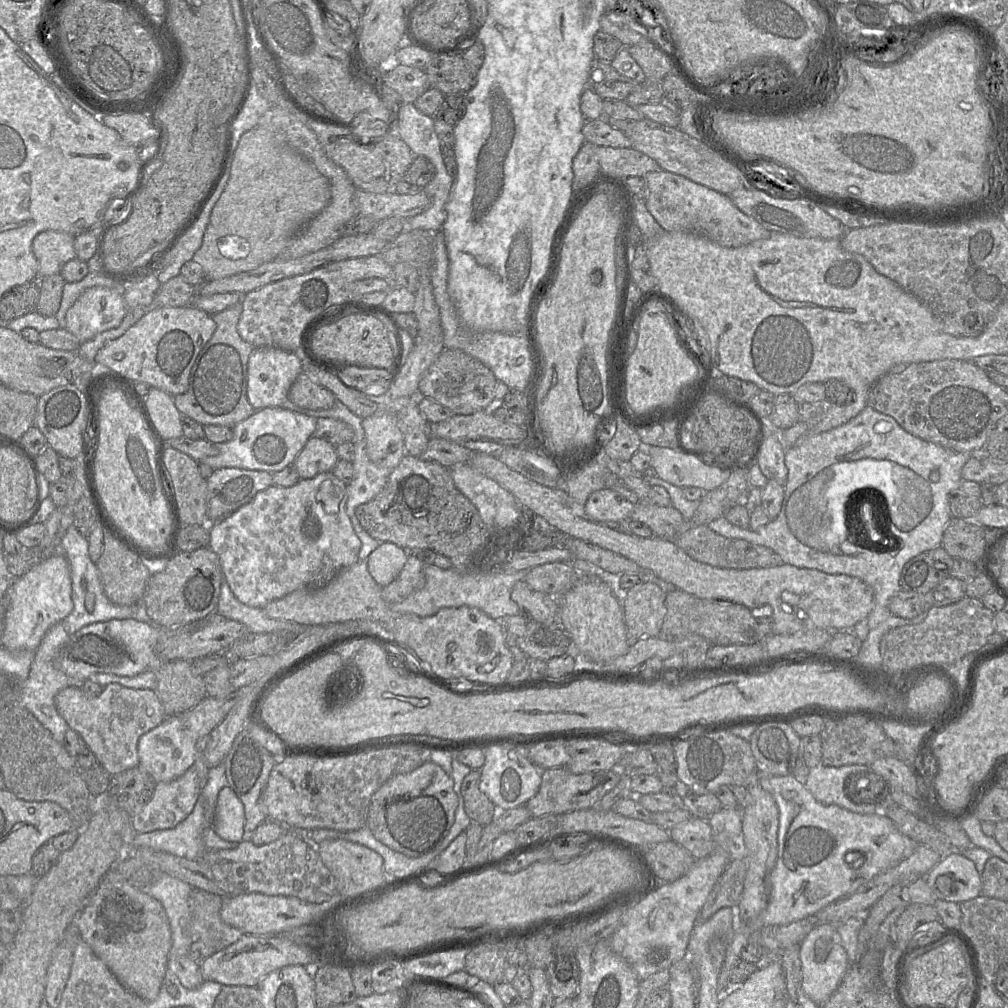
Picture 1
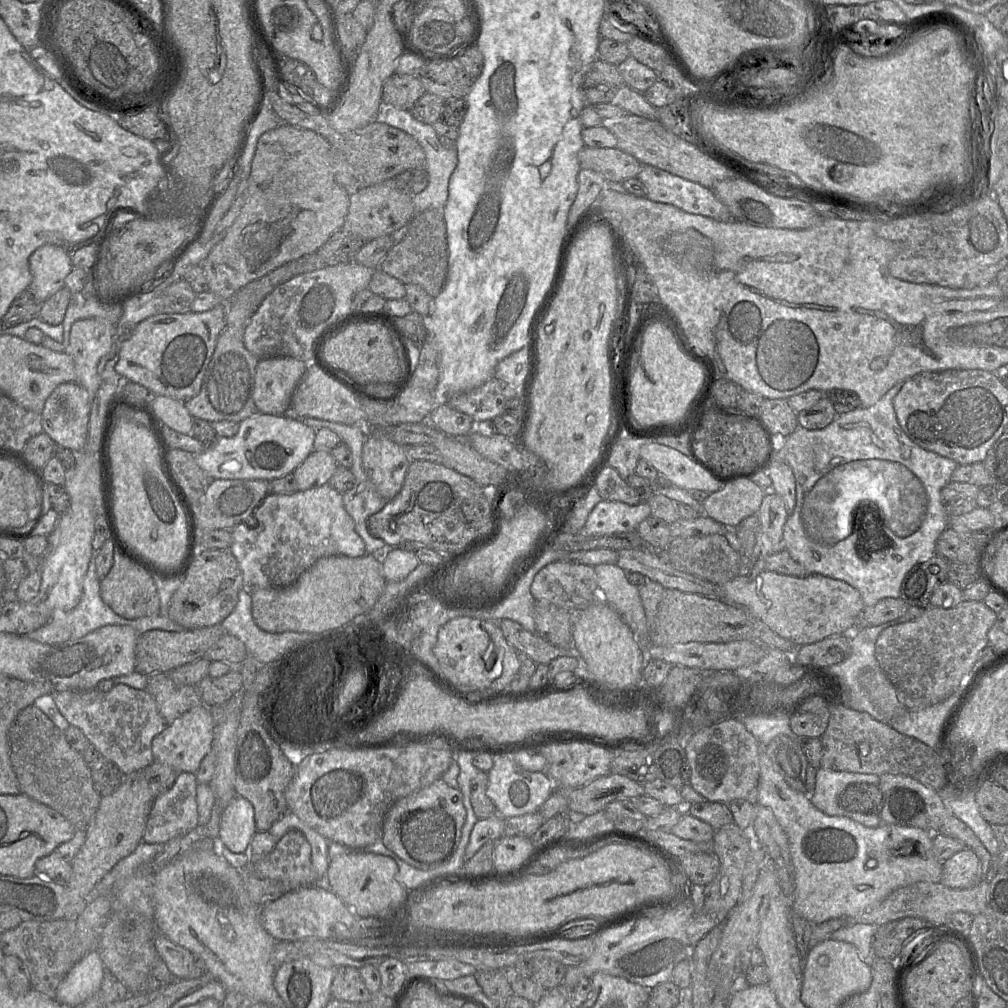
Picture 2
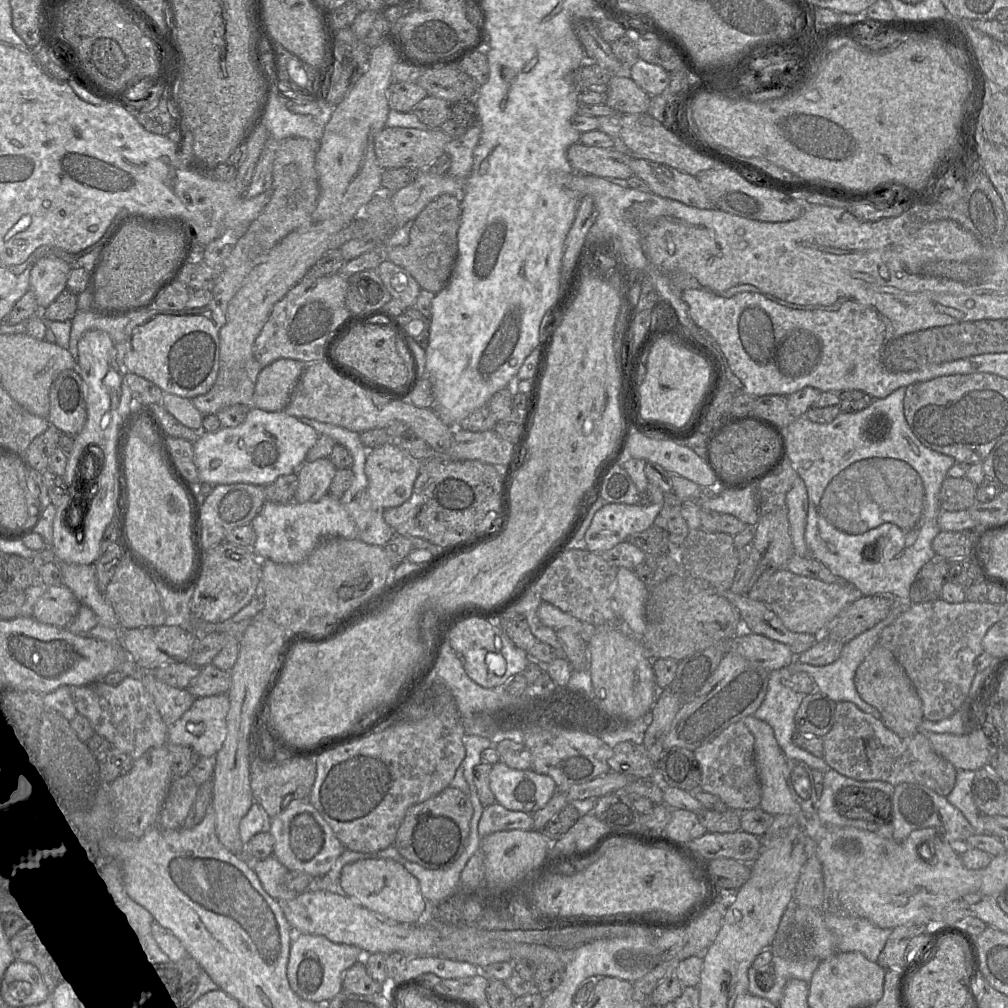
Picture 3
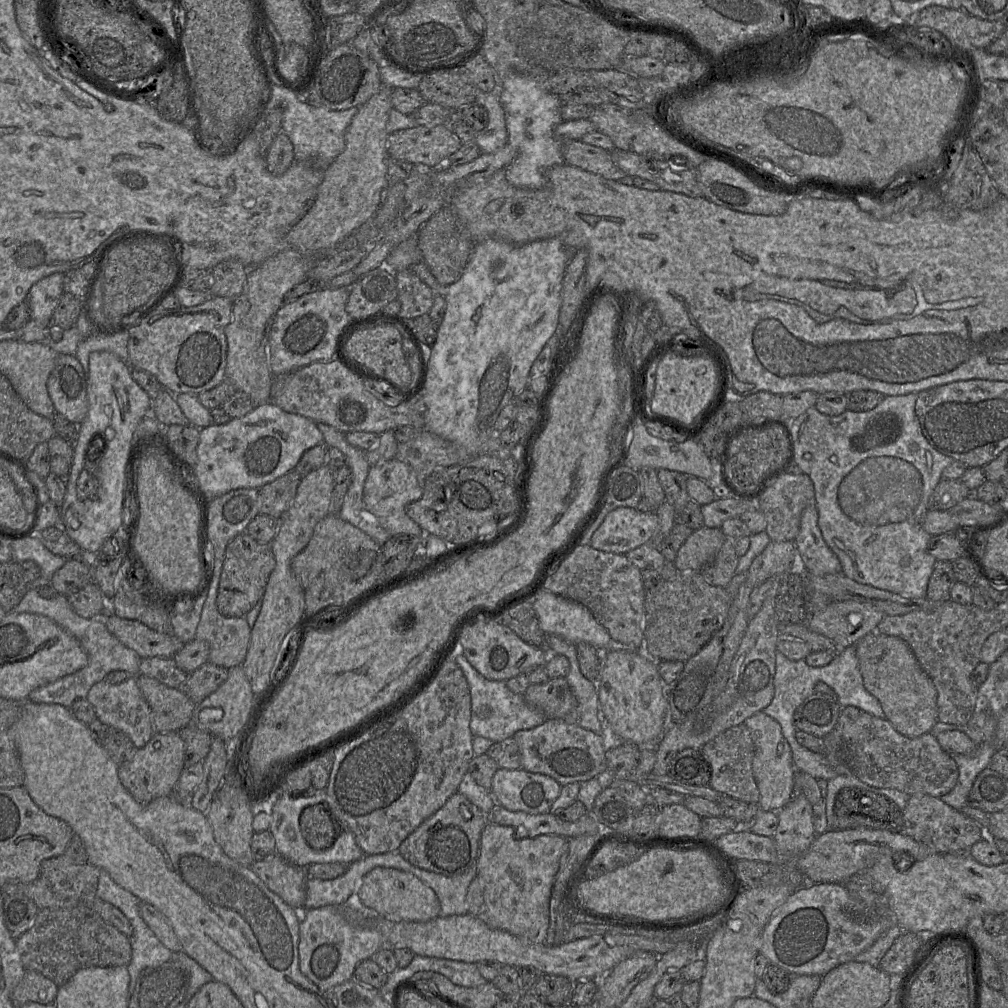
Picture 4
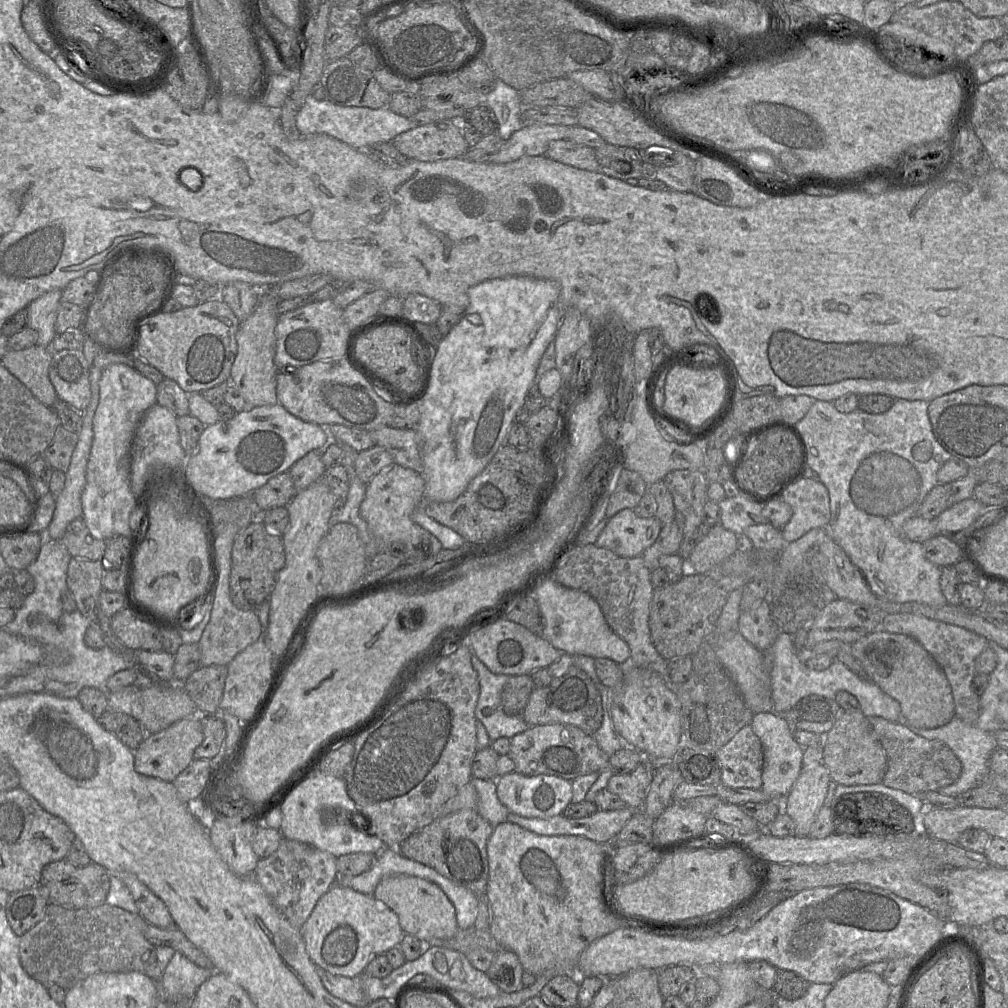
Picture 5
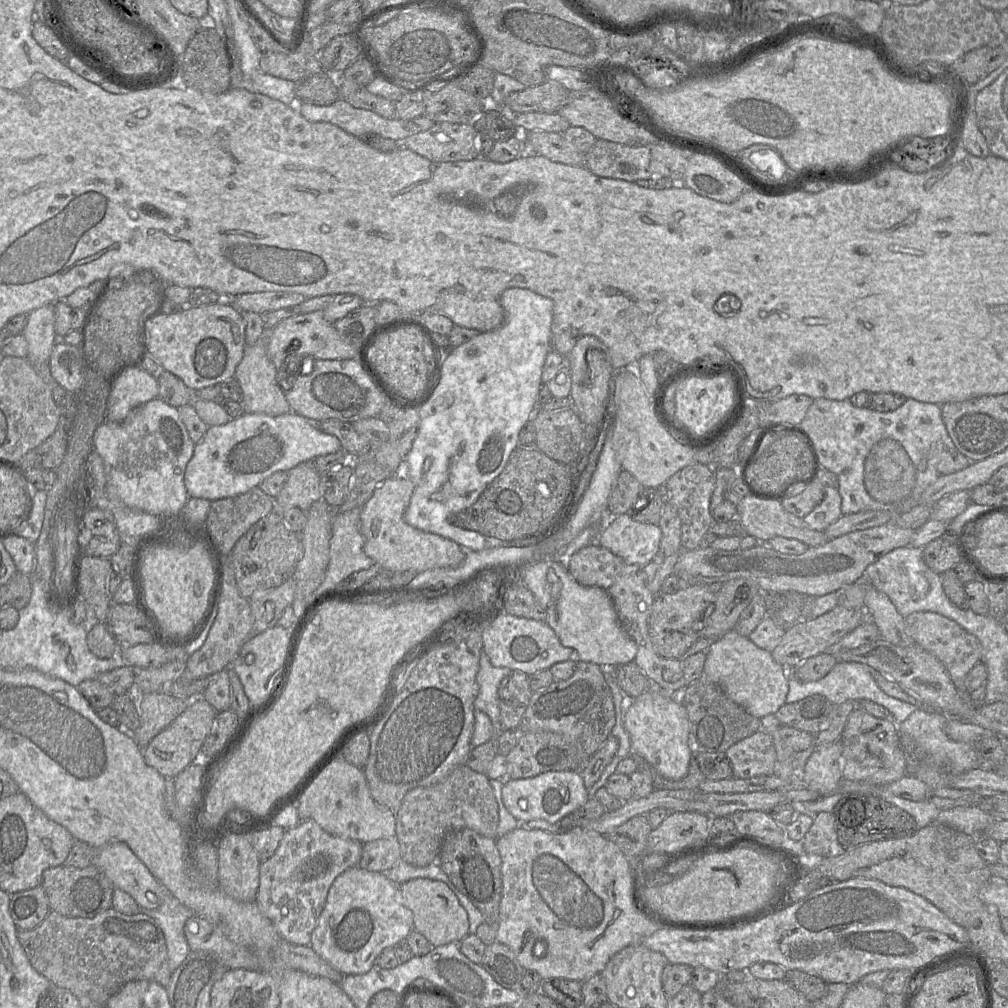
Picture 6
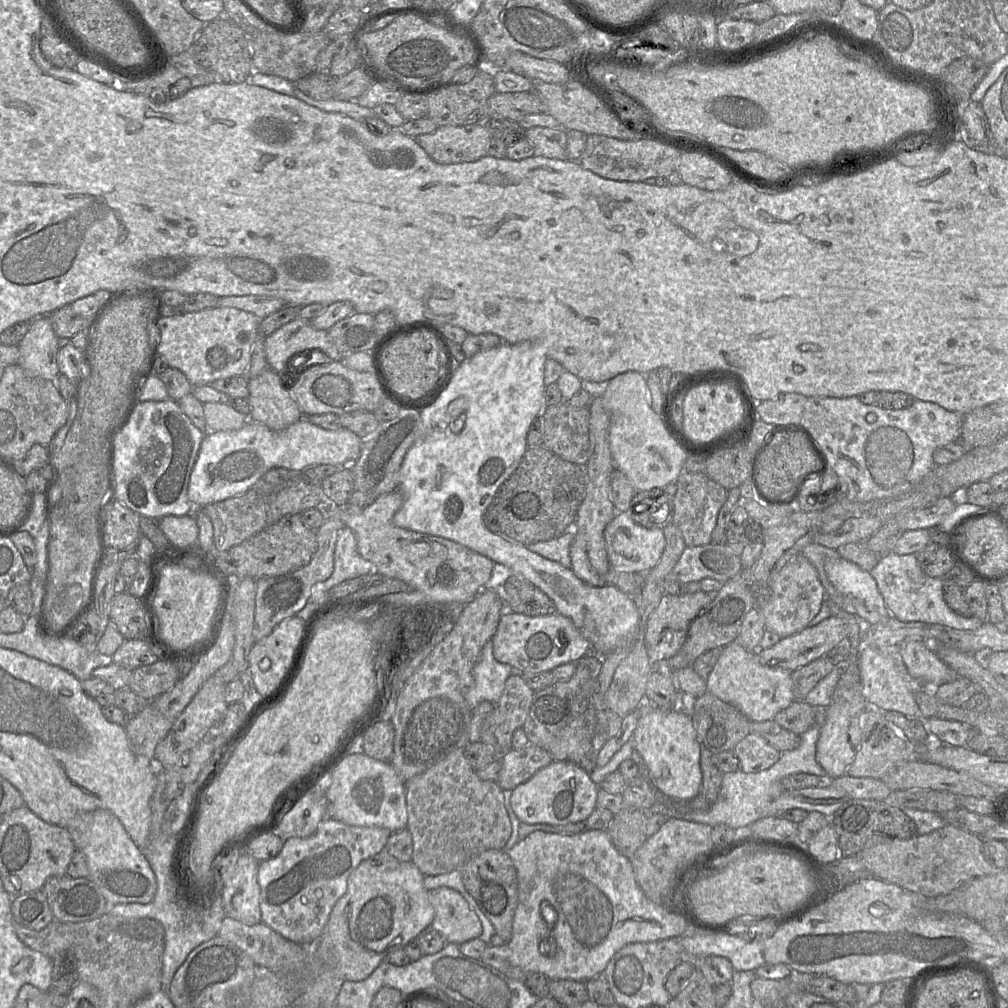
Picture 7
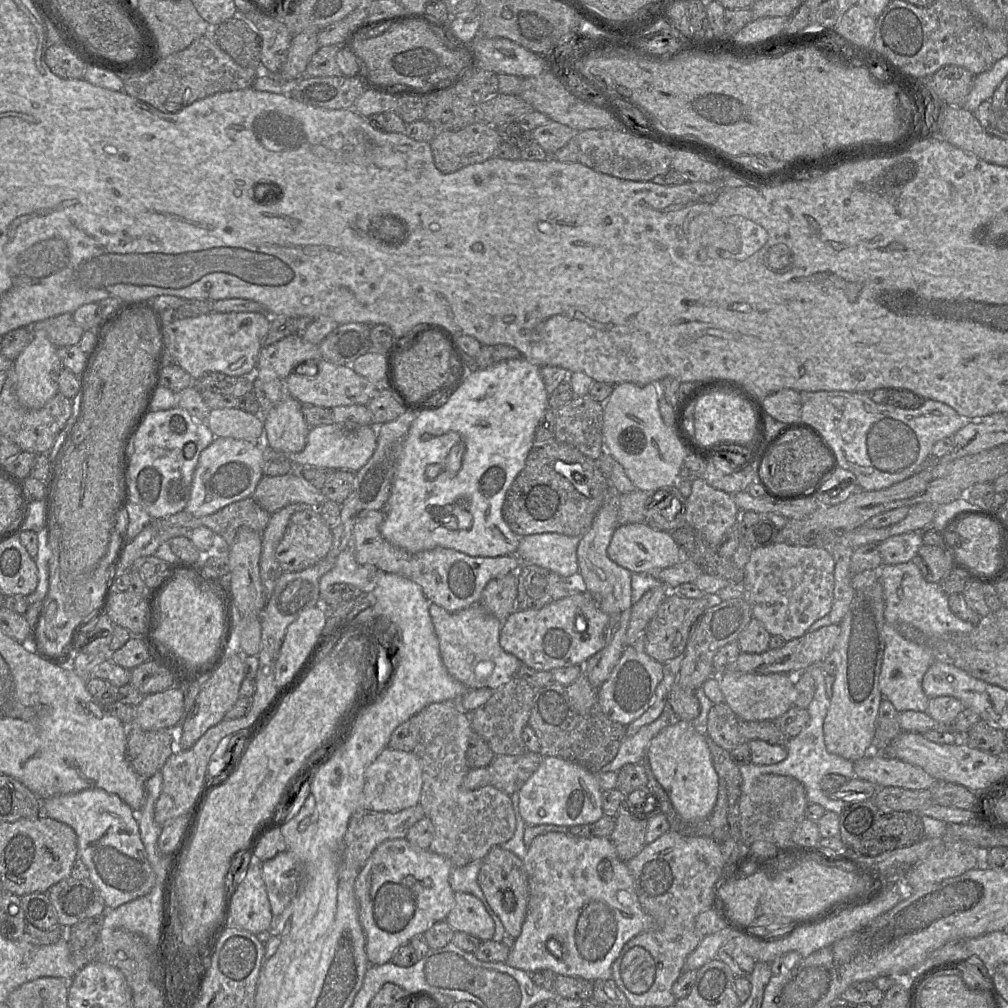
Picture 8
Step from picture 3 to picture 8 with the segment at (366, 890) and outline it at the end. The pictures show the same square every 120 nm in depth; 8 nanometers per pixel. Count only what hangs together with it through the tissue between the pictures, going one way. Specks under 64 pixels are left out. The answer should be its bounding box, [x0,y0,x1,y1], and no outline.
[445,892,495,941]

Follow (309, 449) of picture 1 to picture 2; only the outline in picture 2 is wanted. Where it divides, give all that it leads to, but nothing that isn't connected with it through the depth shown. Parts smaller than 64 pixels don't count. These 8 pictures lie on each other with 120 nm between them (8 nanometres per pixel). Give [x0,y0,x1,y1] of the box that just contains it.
[294,451,338,491]

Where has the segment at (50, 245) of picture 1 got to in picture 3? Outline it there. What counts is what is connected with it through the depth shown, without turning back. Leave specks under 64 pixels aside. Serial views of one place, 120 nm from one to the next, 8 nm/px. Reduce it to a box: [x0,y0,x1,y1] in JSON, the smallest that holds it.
[30,257,72,310]

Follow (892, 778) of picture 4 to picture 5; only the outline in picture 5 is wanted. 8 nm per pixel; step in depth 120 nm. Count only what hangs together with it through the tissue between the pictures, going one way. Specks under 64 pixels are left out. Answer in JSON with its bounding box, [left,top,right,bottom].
[867,717,962,795]

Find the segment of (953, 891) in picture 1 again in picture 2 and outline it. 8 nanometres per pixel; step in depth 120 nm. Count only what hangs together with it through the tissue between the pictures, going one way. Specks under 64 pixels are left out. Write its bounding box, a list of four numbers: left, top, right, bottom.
[941,849,982,889]

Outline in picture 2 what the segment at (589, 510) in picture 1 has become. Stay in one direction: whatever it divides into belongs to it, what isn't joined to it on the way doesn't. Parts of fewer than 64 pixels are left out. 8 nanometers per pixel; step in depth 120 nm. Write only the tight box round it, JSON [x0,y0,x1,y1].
[579,500,651,536]

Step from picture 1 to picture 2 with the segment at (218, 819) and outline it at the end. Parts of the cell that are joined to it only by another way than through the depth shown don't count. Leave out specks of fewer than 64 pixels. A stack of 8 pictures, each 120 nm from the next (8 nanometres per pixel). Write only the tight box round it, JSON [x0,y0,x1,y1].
[219,794,256,853]

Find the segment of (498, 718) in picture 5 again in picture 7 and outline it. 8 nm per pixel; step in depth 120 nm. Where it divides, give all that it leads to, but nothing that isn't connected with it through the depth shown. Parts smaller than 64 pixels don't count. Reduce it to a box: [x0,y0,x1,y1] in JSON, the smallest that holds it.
[464,640,512,709]

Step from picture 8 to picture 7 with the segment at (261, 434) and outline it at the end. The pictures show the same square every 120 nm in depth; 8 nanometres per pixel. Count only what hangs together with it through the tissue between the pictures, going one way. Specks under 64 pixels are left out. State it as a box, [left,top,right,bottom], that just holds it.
[202,403,248,434]

